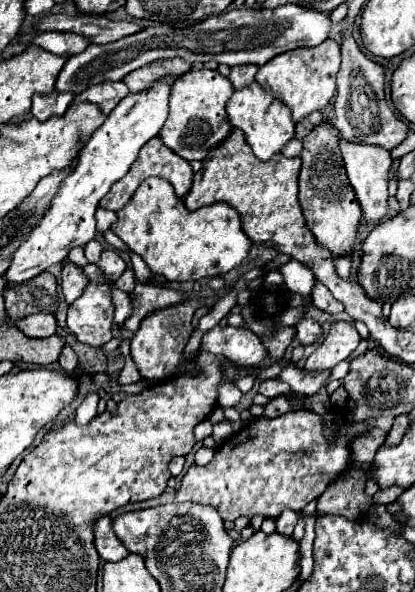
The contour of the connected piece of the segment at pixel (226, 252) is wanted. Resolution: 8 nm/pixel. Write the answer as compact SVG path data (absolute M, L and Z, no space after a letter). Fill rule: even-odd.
M148 179L134 193L132 201L118 211L118 221L110 227L134 253L138 253L152 273L164 275L168 281L200 281L204 277L218 277L238 267L252 247L252 239L244 233L240 213L226 203L212 203L198 211L188 211L184 201L176 197L172 185L164 179Z

